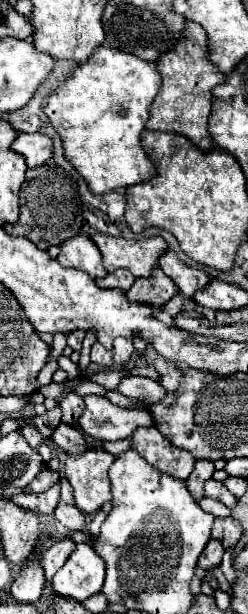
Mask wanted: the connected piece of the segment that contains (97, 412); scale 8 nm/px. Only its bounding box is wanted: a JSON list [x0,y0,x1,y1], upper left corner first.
[78,396,154,440]

